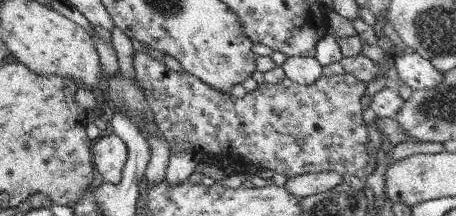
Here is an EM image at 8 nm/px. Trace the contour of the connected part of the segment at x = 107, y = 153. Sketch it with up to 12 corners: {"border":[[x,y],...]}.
{"border":[[107,131],[90,153],[97,179],[117,185],[125,144]]}

